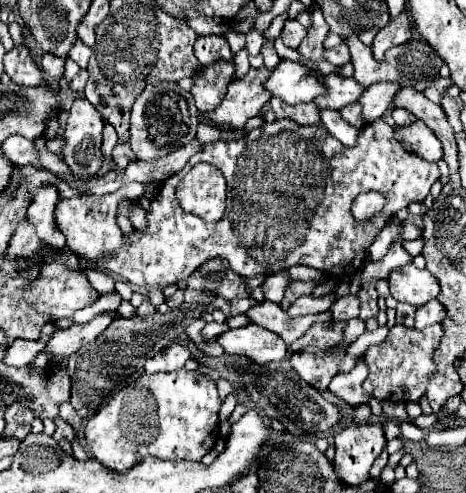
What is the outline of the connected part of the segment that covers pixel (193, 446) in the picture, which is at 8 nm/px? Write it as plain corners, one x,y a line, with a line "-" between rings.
197,370
141,374
87,420
85,442
97,462
119,474
125,474
147,456
171,462
199,462
219,438
219,408
215,382

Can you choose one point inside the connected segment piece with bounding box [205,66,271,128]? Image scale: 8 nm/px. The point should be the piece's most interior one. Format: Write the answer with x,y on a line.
245,97

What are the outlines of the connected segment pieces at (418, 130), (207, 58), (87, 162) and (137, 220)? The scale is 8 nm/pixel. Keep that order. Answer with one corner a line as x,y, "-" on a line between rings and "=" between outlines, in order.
415,120
413,124
399,128
399,134
403,136
403,140
407,140
413,146
415,154
425,158
427,162
439,162
443,158
441,142
425,122
=
199,36
195,42
195,56
203,66
219,60
231,60
231,50
225,36
=
77,98
69,110
69,118
63,128
65,146
61,150
61,160
69,166
71,174
77,178
91,178
99,174
103,138
103,118
85,98
=
135,206
135,208
131,208
131,216
129,219
132,225
138,230
145,230
147,226
147,219
145,216
145,212
143,208
139,206

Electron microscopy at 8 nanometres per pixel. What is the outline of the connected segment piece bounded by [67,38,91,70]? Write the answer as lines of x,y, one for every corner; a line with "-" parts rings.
77,38
67,56
69,56
71,60
75,60
75,62
85,70
85,68
87,68
87,62
89,62
89,56
91,56
91,48
89,48
87,44
83,44
83,42

